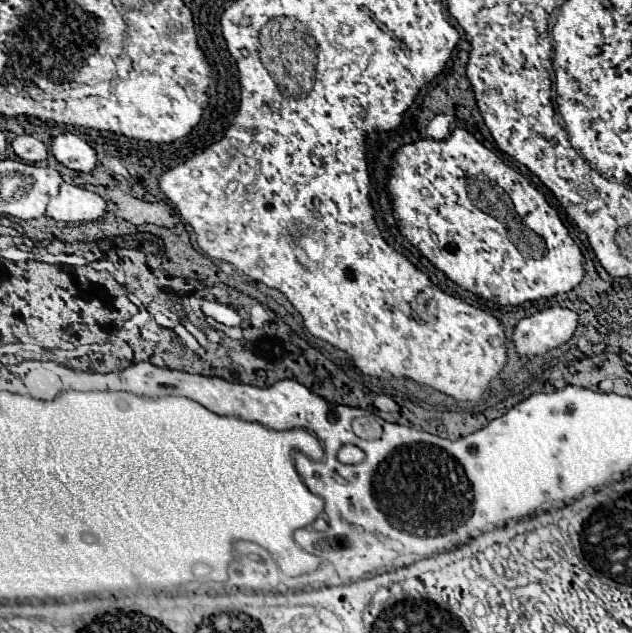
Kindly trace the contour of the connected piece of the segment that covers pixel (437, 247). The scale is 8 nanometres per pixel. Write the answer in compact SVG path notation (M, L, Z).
M456 128L450 132L450 136L446 140L434 140L434 138L420 138L414 140L410 144L400 146L394 154L392 154L392 162L390 162L390 176L388 176L388 184L386 184L386 192L390 196L390 204L392 204L392 214L396 220L396 226L400 230L400 234L414 244L420 254L424 258L428 258L440 272L446 274L446 278L450 278L456 286L502 306L521 306L527 302L534 302L540 298L548 298L554 296L558 292L568 292L574 286L578 286L582 282L584 276L584 268L582 268L582 254L580 248L576 246L576 242L570 238L566 226L562 224L558 212L546 204L544 196L530 186L530 182L518 174L516 170L512 170L510 166L506 166L492 150L488 150L482 142L478 142L468 130Z

